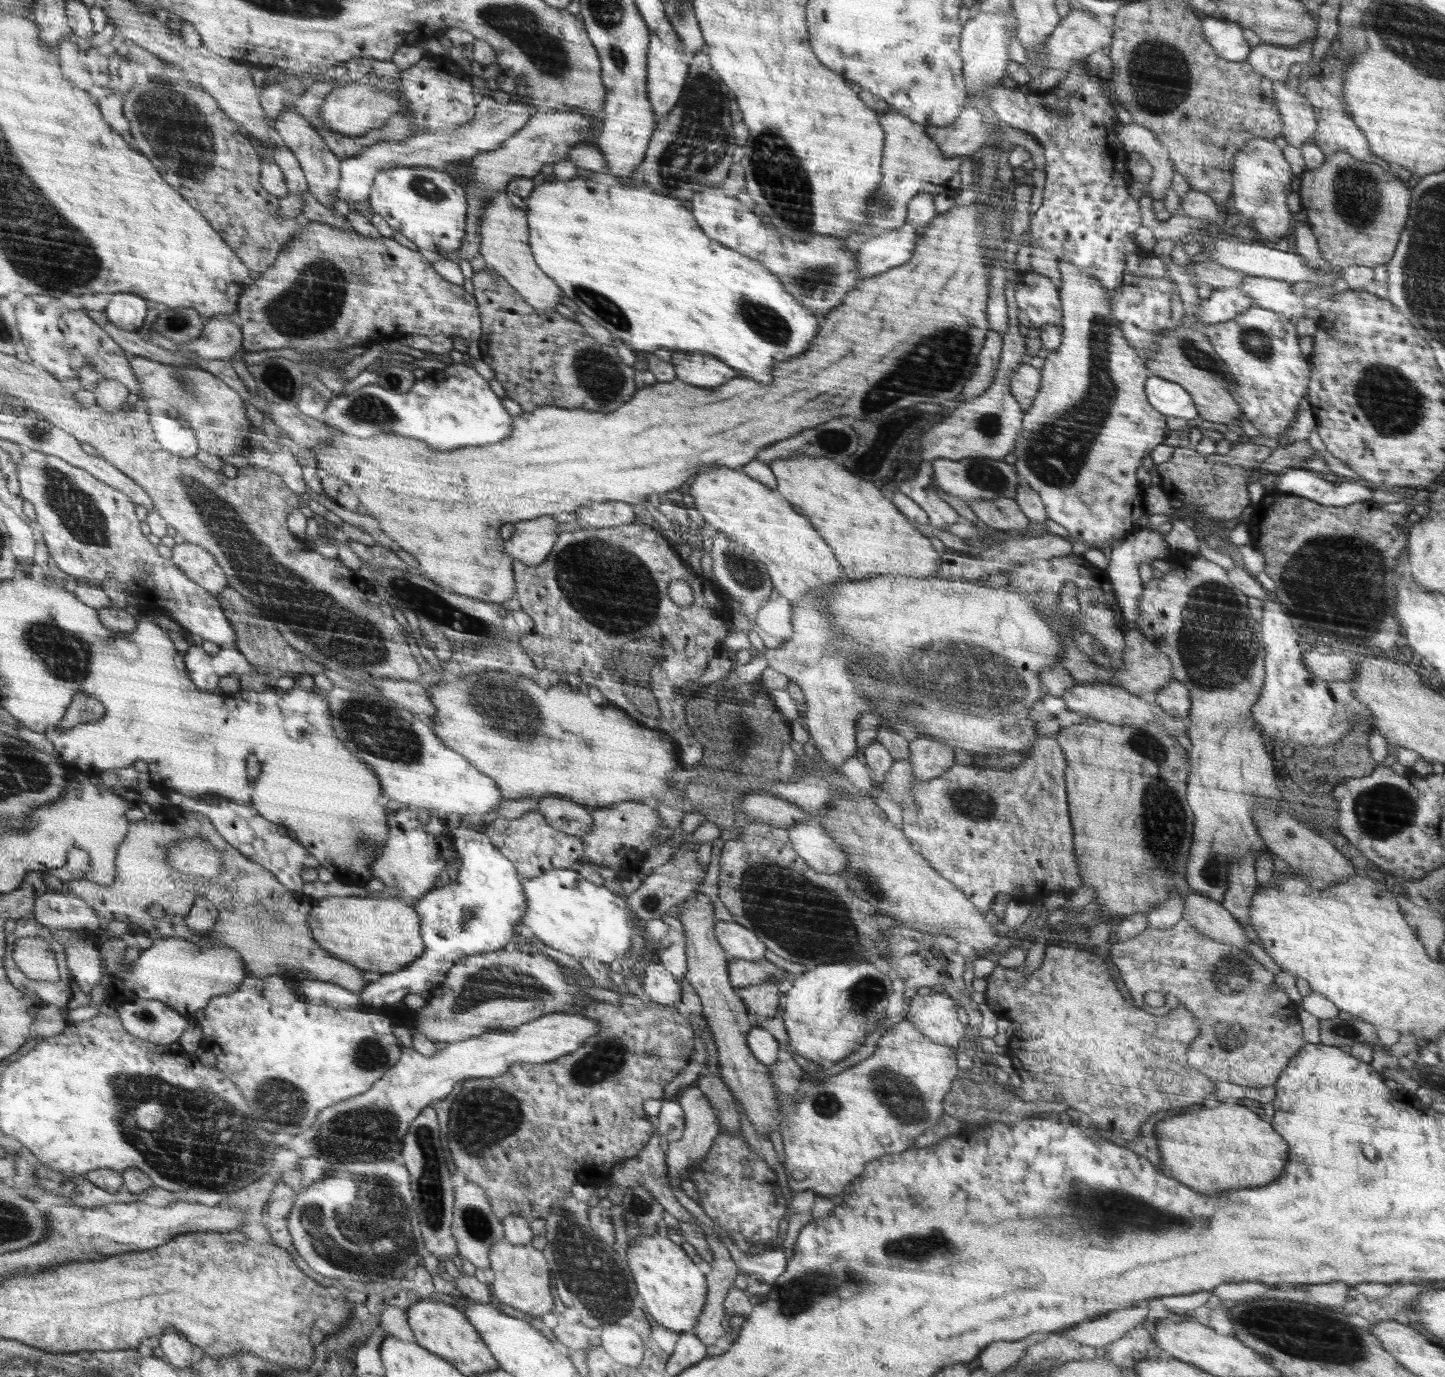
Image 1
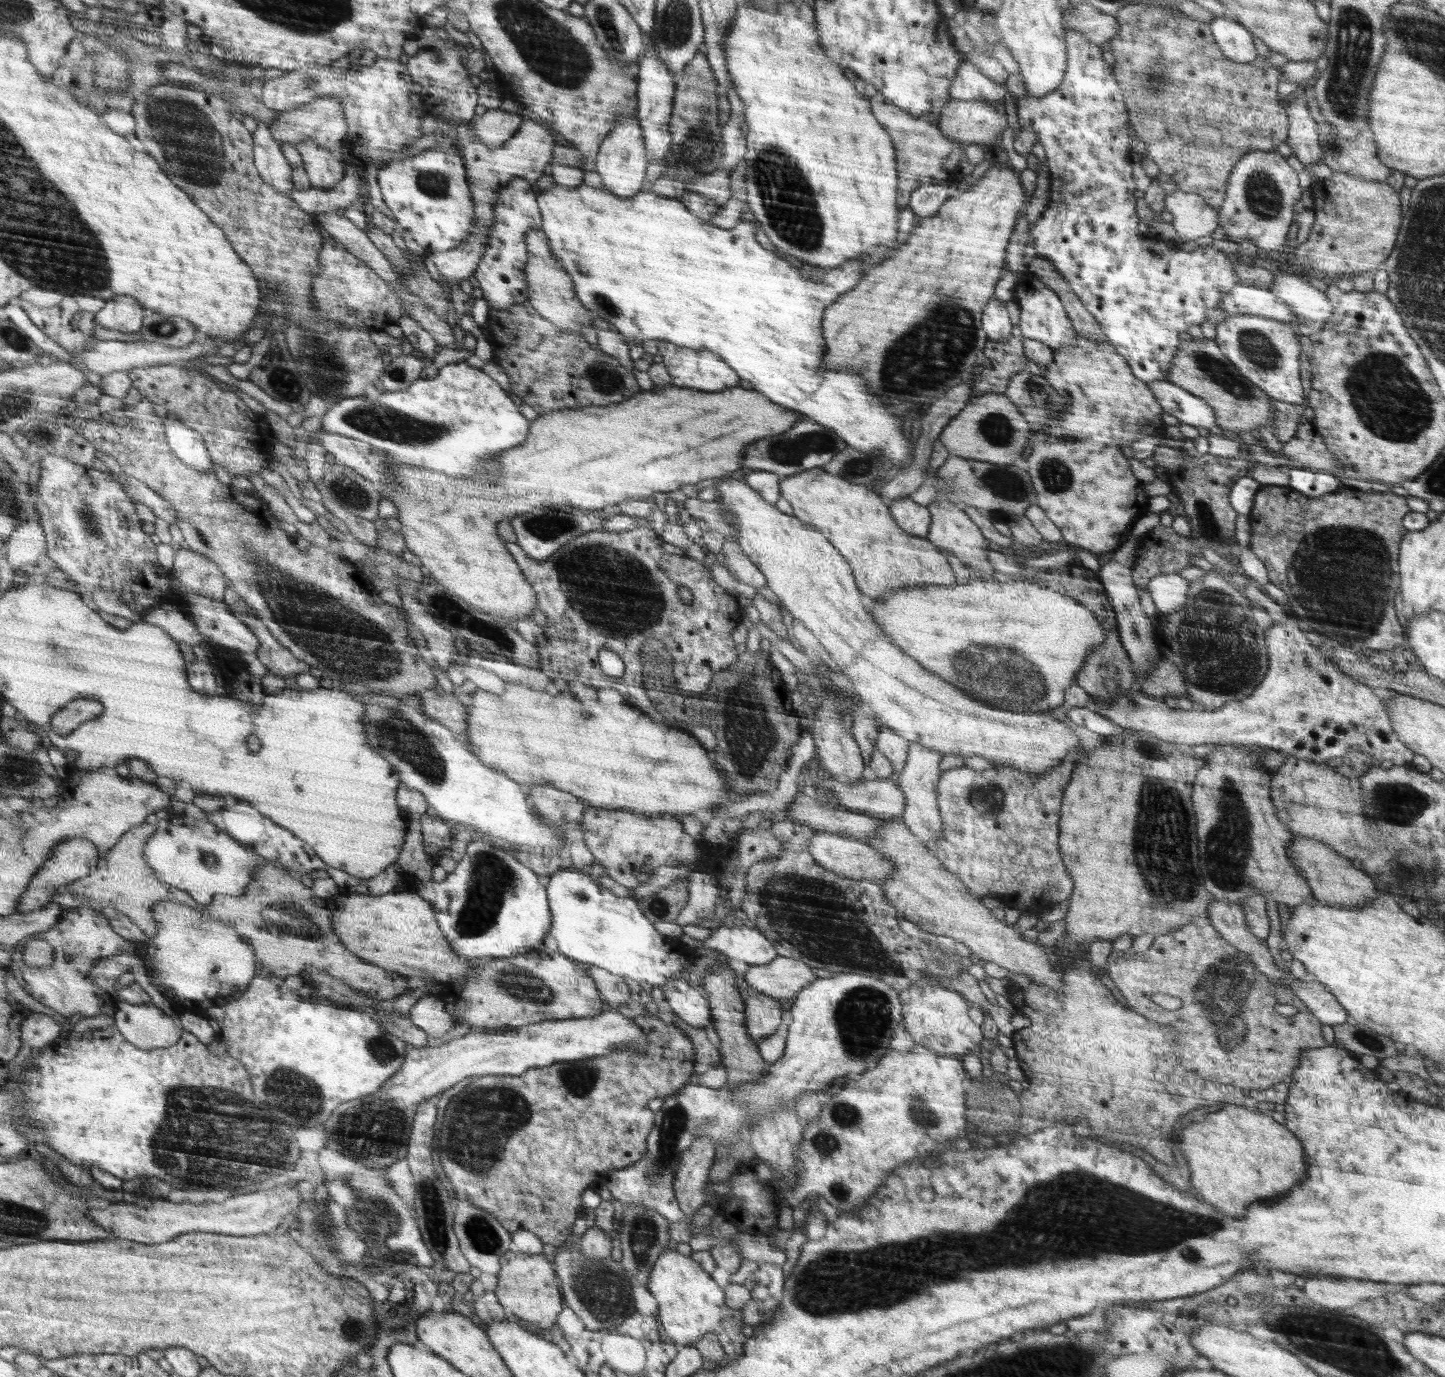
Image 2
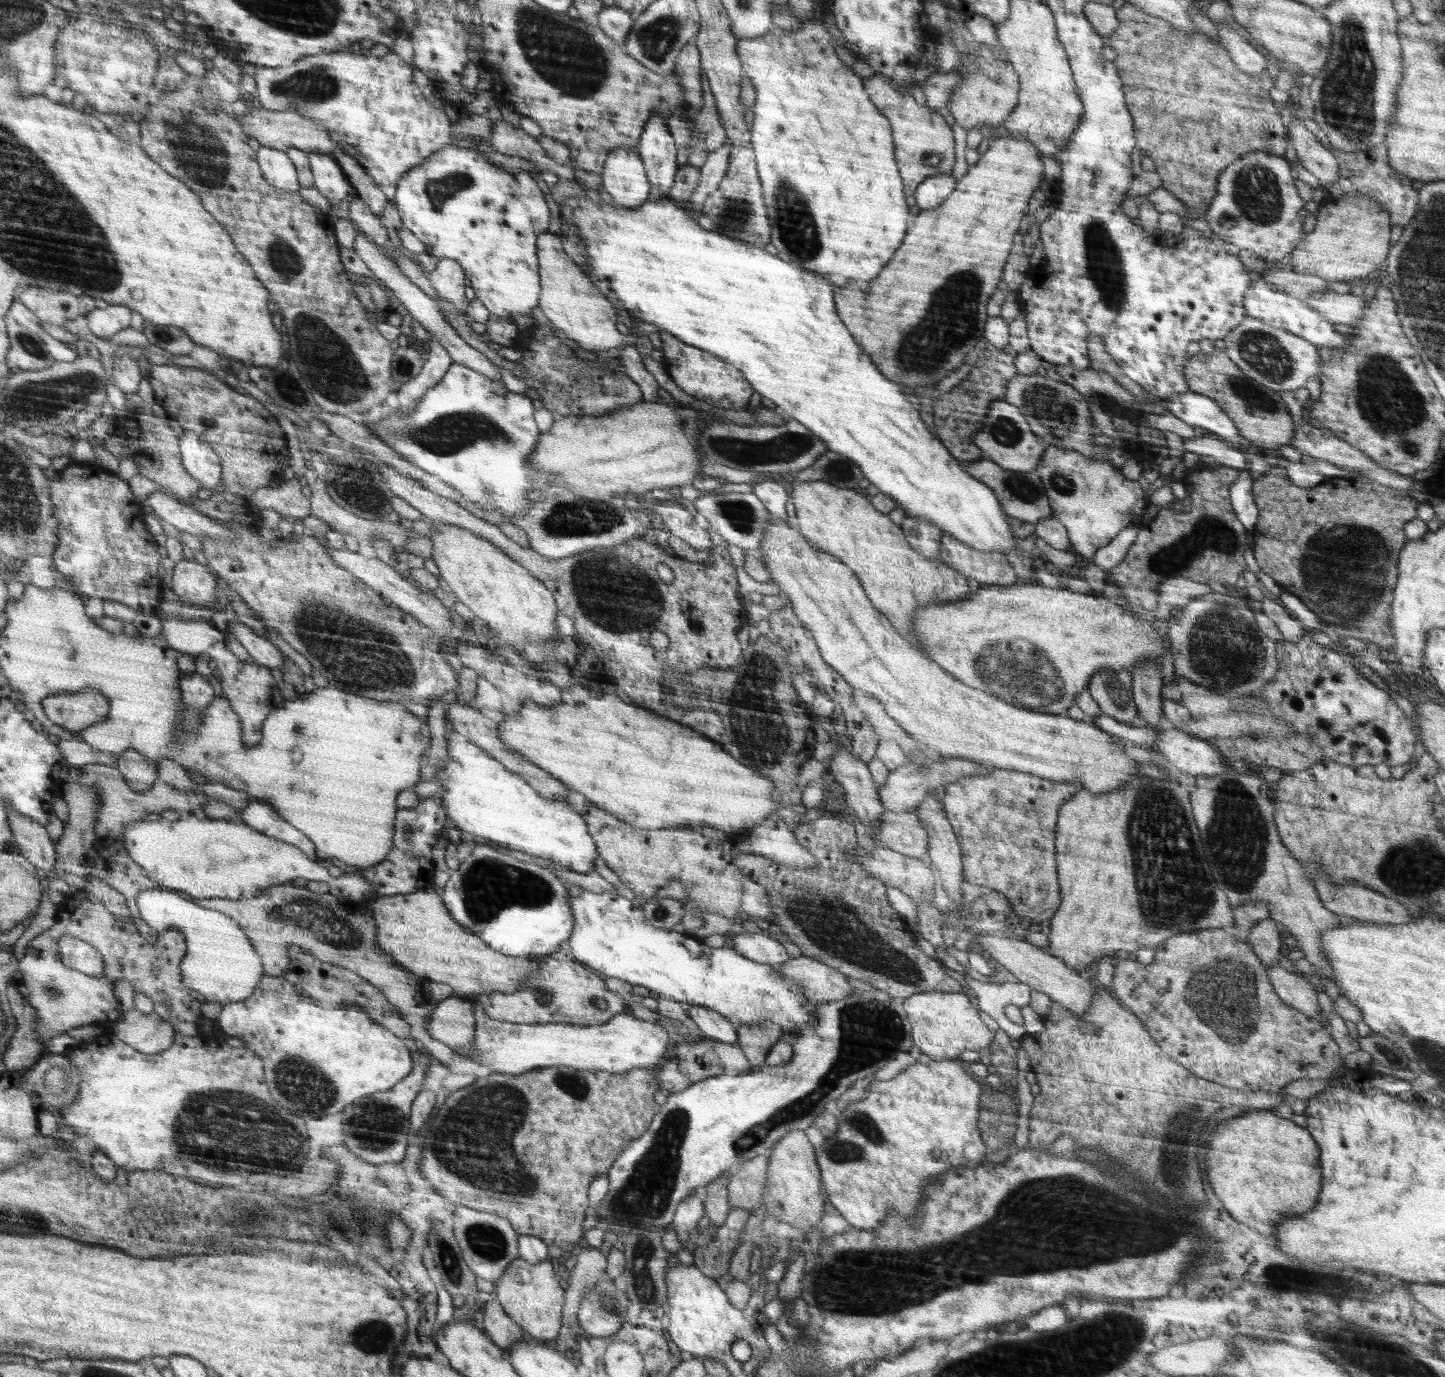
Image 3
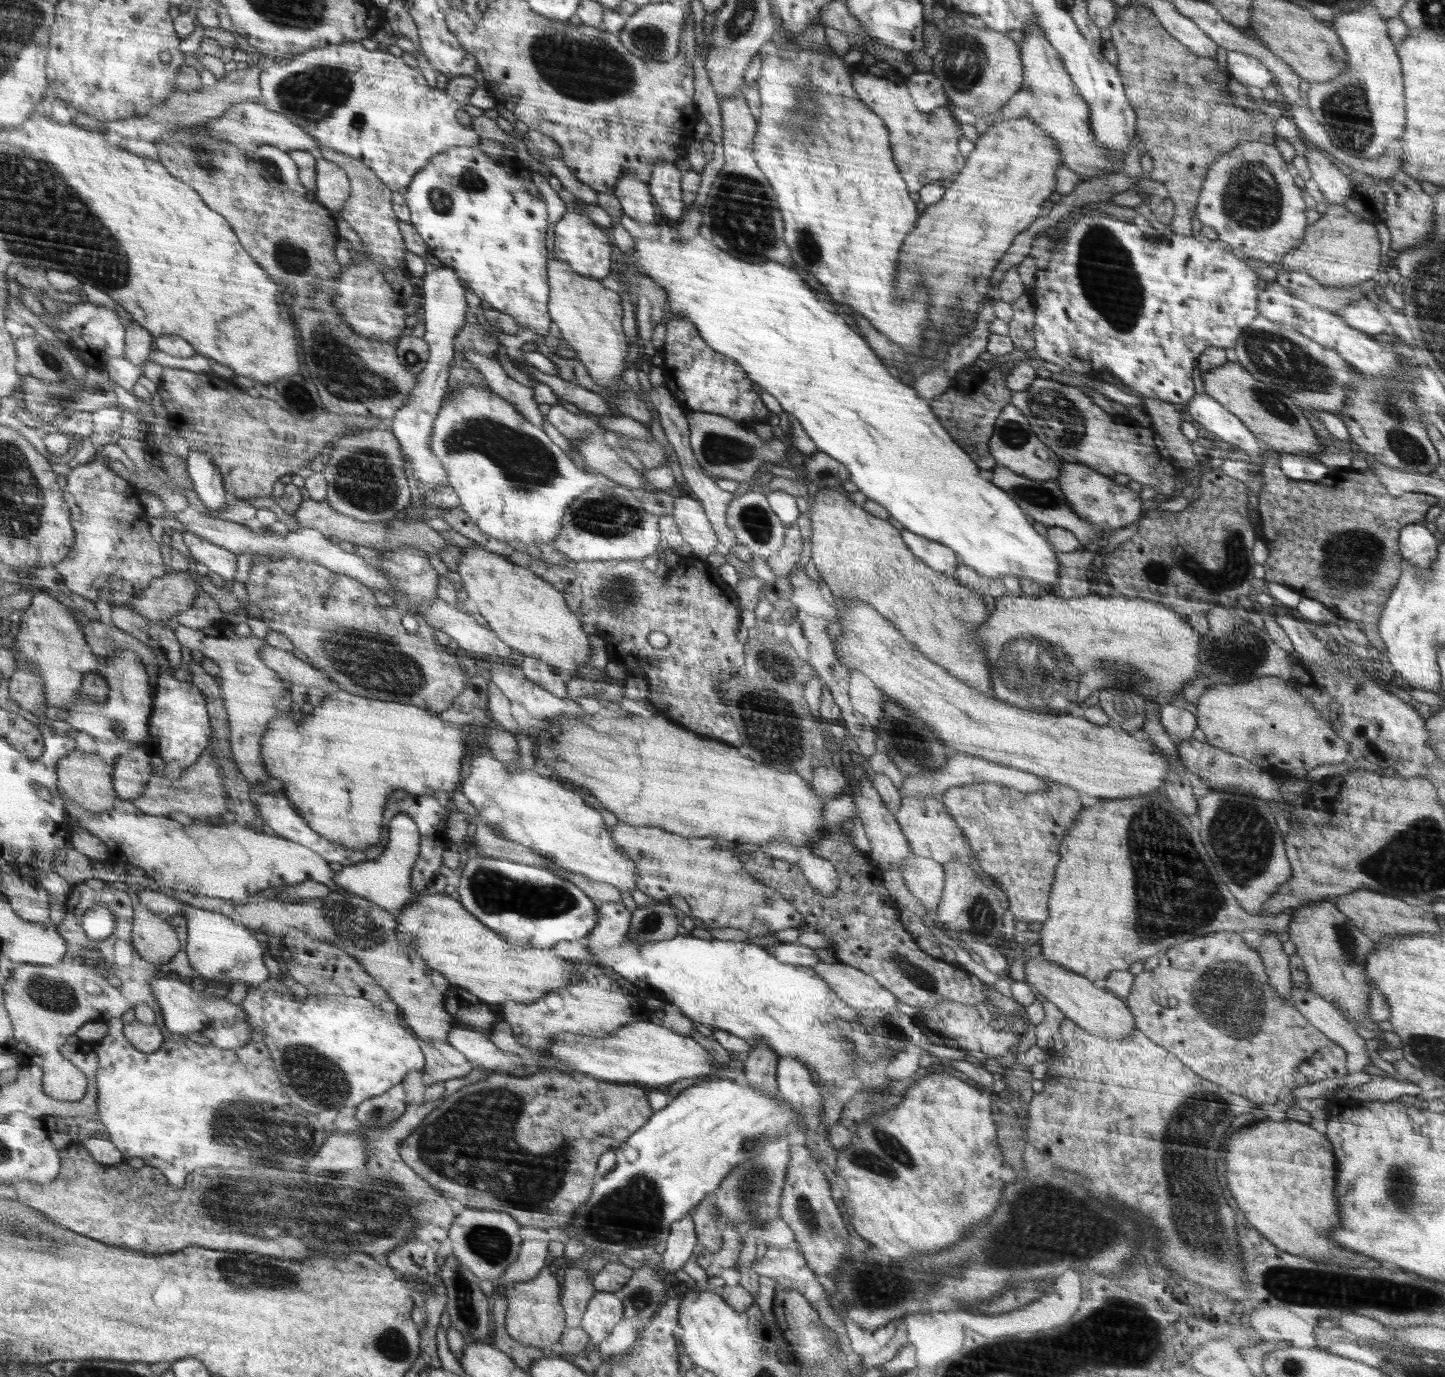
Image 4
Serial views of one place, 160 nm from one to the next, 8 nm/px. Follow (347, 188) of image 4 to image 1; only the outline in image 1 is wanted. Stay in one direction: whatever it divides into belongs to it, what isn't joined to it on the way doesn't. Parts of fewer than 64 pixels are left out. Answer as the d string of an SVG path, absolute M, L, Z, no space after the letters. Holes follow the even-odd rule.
M283 100L283 108L279 116L273 120L272 124L275 125L276 130L278 130L286 146L298 159L308 184L307 192L309 192L318 203L332 211L334 210L334 194L340 189L338 187L338 180L341 180L340 162L338 162L338 158L334 156L334 153L328 146L324 144L324 139L316 132L316 129L304 118L304 116L293 109L294 101L296 100Z

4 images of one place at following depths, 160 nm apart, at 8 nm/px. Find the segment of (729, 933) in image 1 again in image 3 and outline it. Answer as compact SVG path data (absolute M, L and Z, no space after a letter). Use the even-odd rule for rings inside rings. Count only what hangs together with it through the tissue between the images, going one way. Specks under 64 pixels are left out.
M746 931L733 936L732 948L740 951L746 958L753 959L754 962L777 966L790 959L790 956L779 940L774 938L776 936L770 936L766 932L756 934Z

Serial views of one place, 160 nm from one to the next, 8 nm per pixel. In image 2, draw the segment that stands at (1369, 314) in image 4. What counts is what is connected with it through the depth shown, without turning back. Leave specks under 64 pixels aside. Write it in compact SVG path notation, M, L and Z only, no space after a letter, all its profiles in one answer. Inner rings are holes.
M1278 272L1268 289L1281 298L1300 321L1325 323L1334 312L1326 293L1312 287L1306 277Z

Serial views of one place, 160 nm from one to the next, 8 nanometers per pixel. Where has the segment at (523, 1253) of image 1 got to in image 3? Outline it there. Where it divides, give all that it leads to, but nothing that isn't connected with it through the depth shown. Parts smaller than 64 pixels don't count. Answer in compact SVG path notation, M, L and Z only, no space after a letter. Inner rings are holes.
M518 1258L510 1264L510 1270L505 1270L506 1278L500 1278L495 1283L493 1297L499 1301L506 1314L518 1326L521 1326L532 1338L552 1340L558 1336L560 1326L560 1310L564 1310L564 1290L554 1278L554 1268L550 1258L540 1262L529 1263L523 1258Z

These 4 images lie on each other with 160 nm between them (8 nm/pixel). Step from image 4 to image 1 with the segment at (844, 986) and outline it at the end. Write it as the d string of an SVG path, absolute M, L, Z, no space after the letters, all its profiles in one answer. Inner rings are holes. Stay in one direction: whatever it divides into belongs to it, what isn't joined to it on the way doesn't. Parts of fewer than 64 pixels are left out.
M766 958L756 961L730 959L728 969L732 984L741 988L757 985L770 979L774 979L778 983L784 980L786 973L790 973L790 971L779 968Z

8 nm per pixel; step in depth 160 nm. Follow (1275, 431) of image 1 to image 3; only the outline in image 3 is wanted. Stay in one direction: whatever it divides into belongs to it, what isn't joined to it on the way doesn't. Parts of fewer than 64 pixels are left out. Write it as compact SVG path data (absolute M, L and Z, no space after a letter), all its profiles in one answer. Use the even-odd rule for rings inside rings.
M1248 317L1224 338L1228 358L1248 377L1272 391L1296 391L1312 376L1319 378L1318 346L1284 329Z

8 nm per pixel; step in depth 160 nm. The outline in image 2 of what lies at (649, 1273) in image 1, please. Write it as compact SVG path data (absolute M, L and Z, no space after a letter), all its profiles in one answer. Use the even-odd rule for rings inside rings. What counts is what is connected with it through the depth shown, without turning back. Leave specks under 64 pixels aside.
M667 1248L654 1263L647 1289L658 1302L658 1322L676 1344L696 1345L706 1333L714 1333L725 1352L726 1361L733 1361L744 1354L748 1338L740 1332L745 1325L741 1310L726 1305L725 1289L712 1279L711 1274L702 1270L691 1256Z

